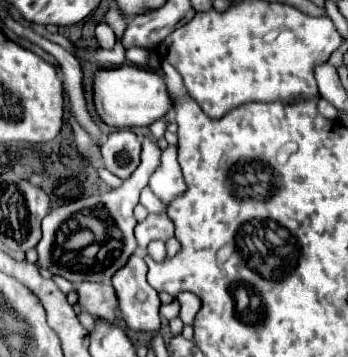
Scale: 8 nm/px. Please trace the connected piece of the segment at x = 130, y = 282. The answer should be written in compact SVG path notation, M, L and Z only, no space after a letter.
M133 253L129 261L113 275L113 287L119 297L119 309L129 329L133 331L157 331L159 329L159 295L147 283L147 265L139 253Z

